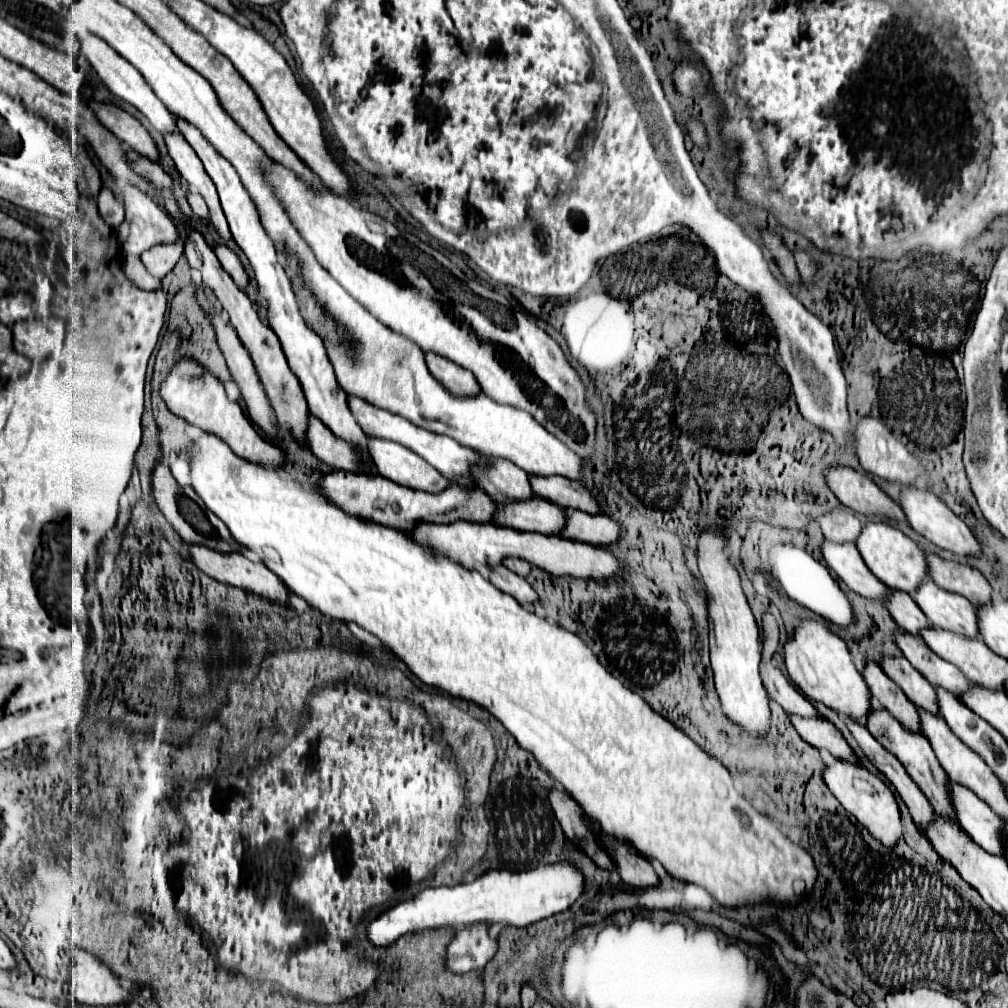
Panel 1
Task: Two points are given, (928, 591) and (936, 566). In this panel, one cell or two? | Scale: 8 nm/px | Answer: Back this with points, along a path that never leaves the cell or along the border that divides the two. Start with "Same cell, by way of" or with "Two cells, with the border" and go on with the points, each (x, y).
Two cells, with the border (929, 578), (933, 579), (935, 584), (944, 589), (959, 593), (961, 596), (966, 596), (967, 600), (970, 600), (973, 604)

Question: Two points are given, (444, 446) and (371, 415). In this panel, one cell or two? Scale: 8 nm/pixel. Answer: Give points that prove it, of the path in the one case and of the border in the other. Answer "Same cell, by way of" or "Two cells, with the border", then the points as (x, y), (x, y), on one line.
Same cell, by way of (437, 455), (385, 429)

